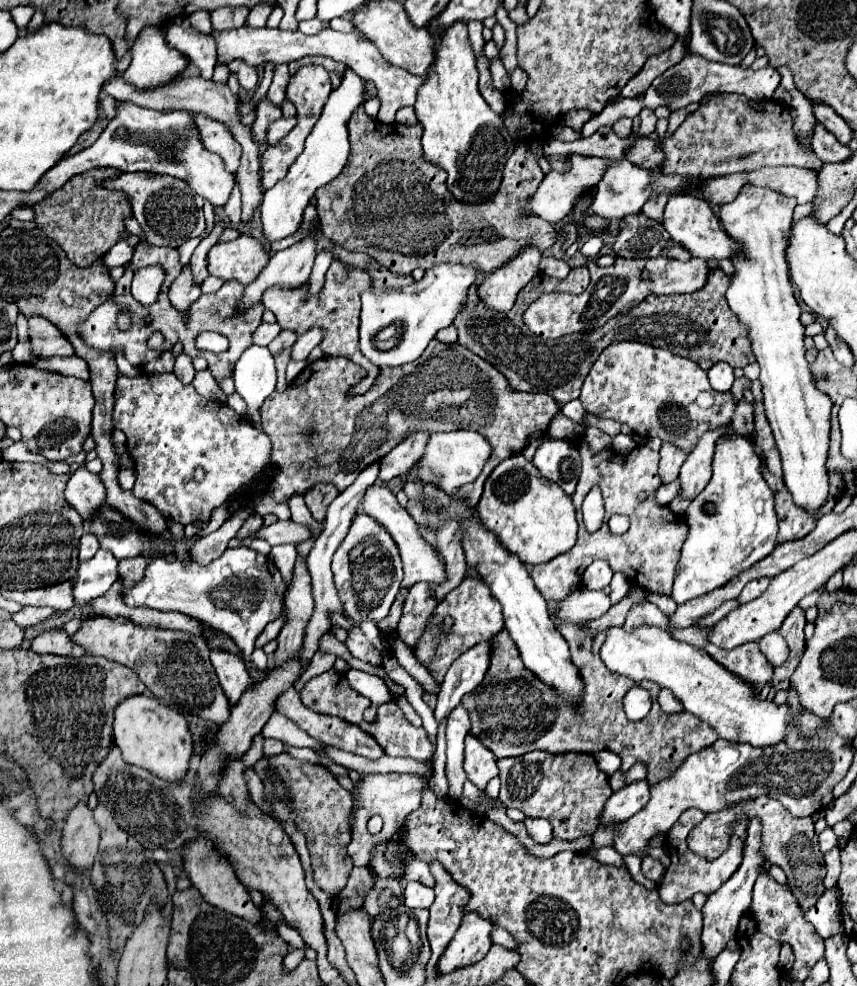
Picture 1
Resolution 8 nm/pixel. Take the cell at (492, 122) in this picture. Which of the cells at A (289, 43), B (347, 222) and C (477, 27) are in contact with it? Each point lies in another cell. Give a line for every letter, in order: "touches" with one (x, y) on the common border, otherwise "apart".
A: touches (418, 91)
B: touches (446, 174)
C: touches (468, 37)

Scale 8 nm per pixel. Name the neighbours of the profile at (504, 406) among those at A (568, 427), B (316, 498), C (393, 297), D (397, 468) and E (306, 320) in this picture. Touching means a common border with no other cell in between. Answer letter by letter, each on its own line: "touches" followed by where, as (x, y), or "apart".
A: touches (551, 420)
B: touches (323, 483)
C: touches (414, 359)
D: touches (405, 439)
E: touches (357, 365)

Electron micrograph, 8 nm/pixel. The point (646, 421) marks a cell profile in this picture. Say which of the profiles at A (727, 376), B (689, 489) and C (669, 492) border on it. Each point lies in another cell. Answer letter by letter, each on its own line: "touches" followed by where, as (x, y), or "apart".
A: touches (714, 388)
B: touches (705, 432)
C: apart

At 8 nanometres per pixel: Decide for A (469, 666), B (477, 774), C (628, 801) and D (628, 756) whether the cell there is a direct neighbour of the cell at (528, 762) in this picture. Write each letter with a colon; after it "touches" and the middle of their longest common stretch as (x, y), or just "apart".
A: apart
B: touches (497, 767)
C: touches (603, 808)
D: touches (544, 751)

